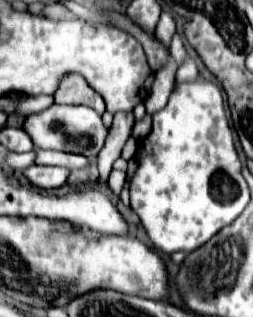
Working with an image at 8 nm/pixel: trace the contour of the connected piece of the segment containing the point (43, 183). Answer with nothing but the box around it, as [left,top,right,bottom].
[25,165,71,189]

